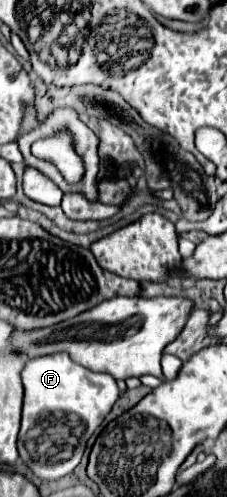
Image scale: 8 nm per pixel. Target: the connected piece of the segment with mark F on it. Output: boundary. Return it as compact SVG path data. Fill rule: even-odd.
M52 353L30 359L22 369L24 409L18 435L20 459L44 481L60 479L80 463L86 441L110 413L120 391L114 377L94 373L74 363L68 353Z

